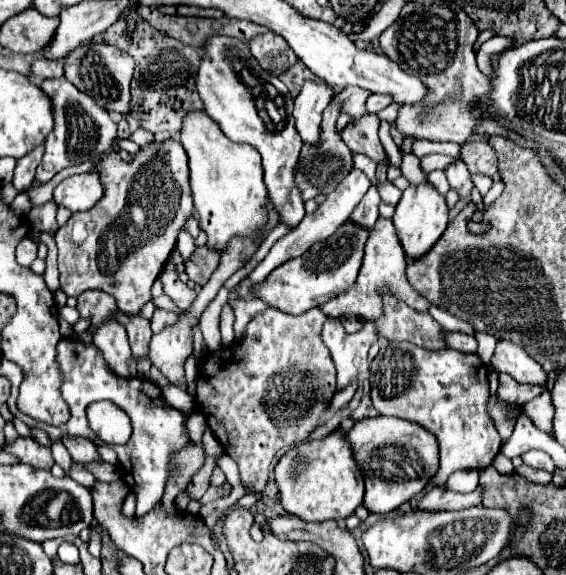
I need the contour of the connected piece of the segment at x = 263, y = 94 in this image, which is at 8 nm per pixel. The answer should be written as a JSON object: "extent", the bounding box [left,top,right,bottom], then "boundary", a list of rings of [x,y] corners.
{"extent":[197,35,305,229],"boundary":[[[213,35],[205,45],[203,63],[197,75],[197,91],[203,99],[205,113],[231,141],[247,143],[259,151],[263,157],[265,185],[279,221],[281,225],[295,229],[305,217],[301,191],[295,185],[295,167],[303,143],[295,131],[293,99],[289,89],[275,75],[261,69],[257,59],[249,53],[249,45],[233,37]]]}

